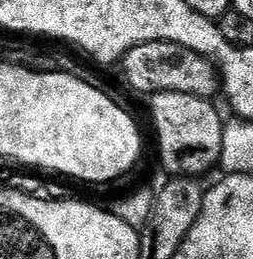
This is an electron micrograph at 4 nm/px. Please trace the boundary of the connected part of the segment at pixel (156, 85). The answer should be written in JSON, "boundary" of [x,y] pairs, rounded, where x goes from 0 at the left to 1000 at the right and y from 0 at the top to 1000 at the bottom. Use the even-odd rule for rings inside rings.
{"boundary":[[[652,154],[534,178],[502,212],[474,224],[474,263],[498,317],[542,355],[589,355],[585,363],[719,355],[826,378],[846,367],[838,355],[854,340],[862,351],[866,340],[846,251],[814,220],[704,170],[664,170]],[[842,278],[850,297],[842,297]]]}

